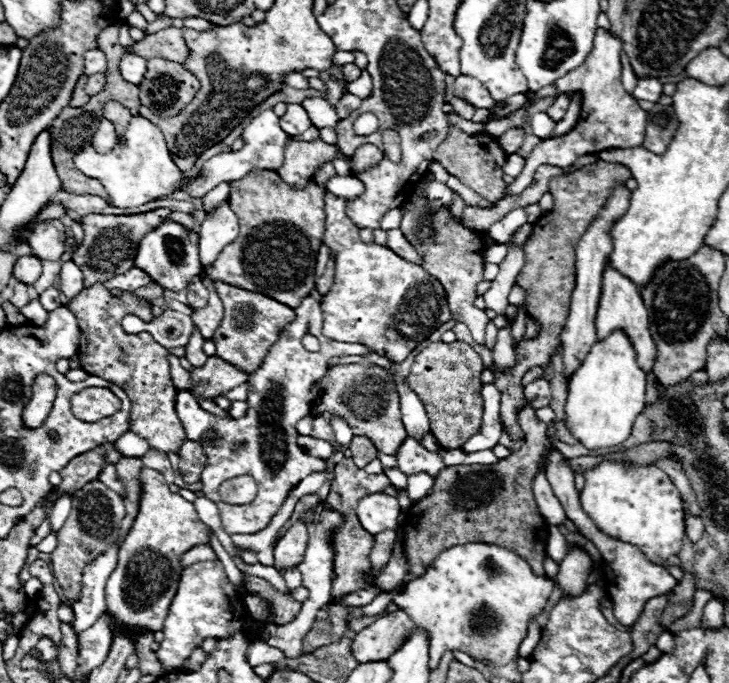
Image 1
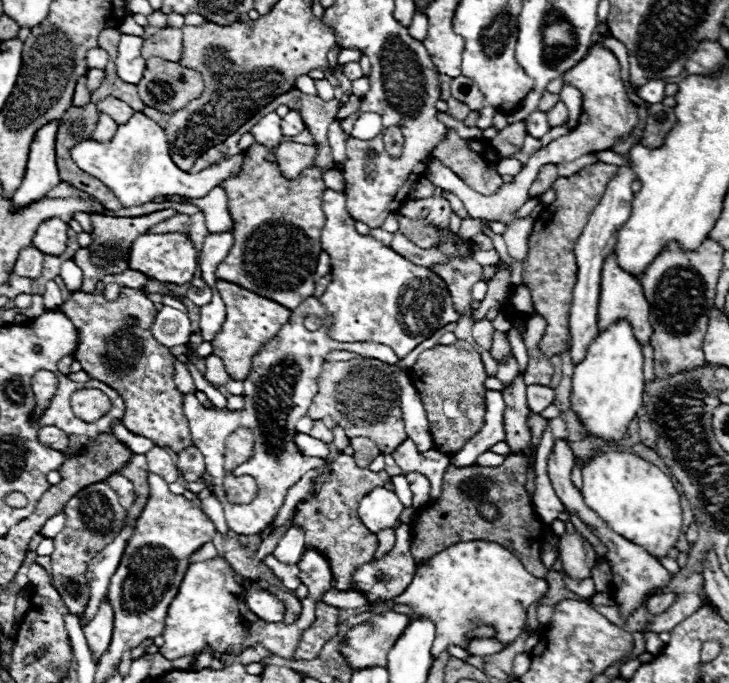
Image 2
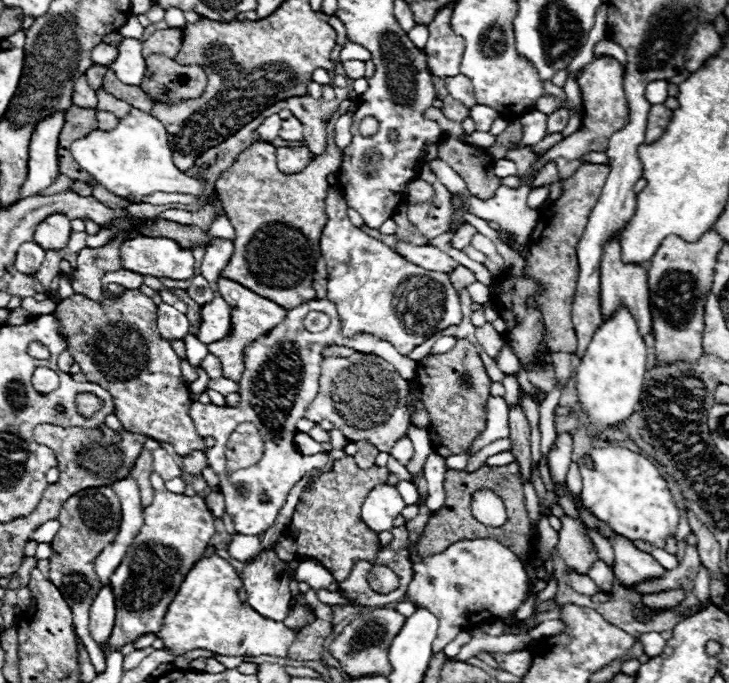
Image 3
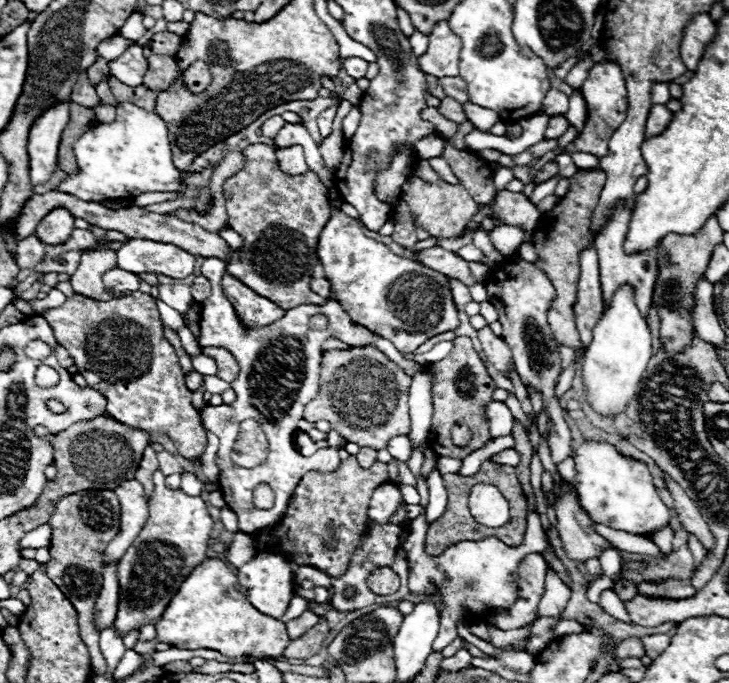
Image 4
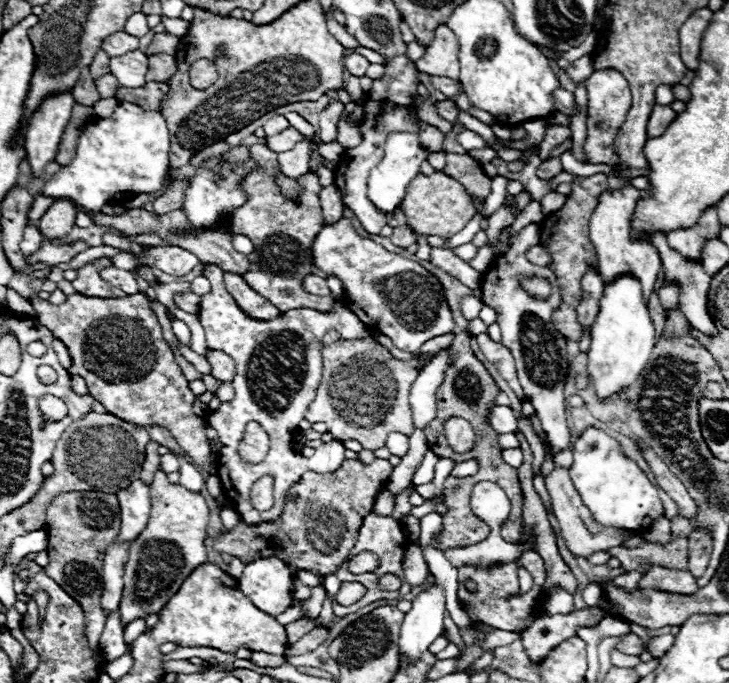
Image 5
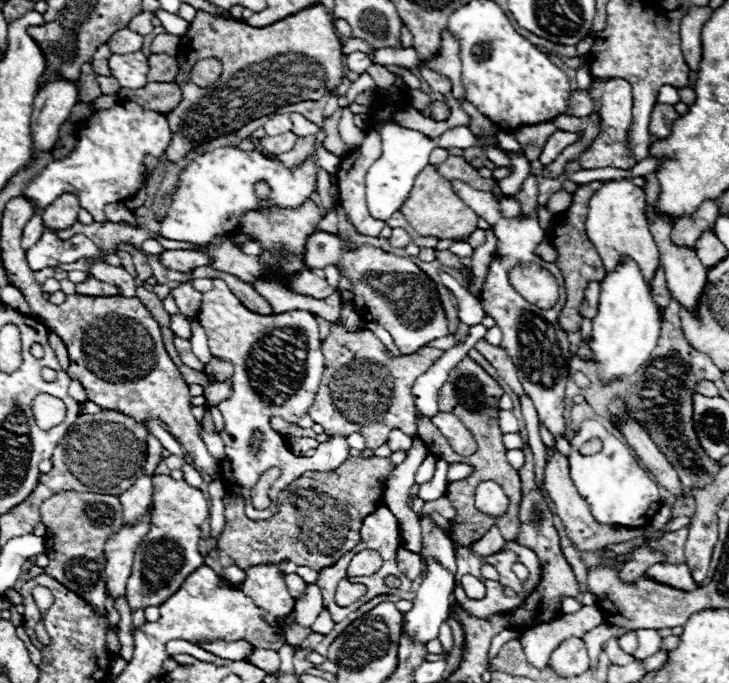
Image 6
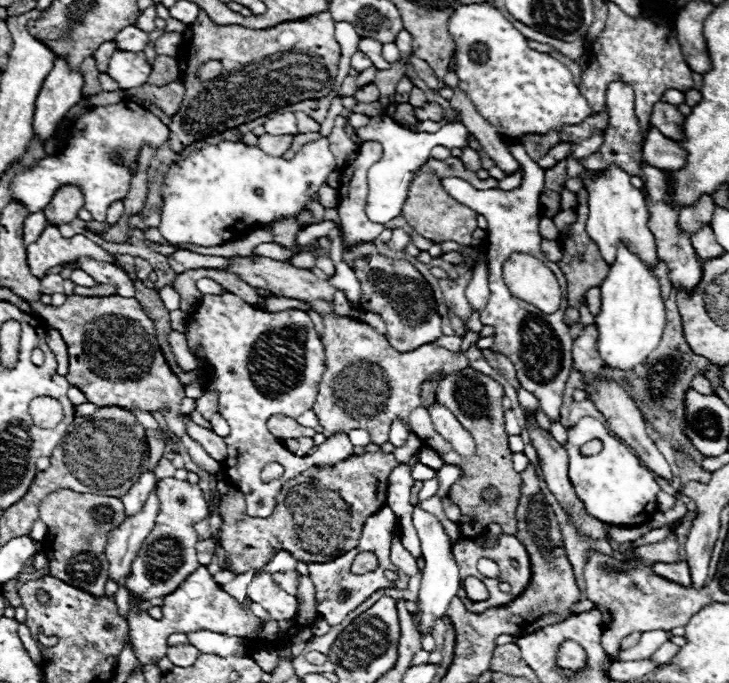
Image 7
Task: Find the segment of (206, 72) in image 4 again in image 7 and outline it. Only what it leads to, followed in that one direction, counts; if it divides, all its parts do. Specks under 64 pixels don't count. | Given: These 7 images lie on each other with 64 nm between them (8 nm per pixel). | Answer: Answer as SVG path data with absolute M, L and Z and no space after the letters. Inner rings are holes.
M210 60L210 62L200 66L198 78L202 78L206 82L206 80L212 80L214 76L220 76L220 72L222 72L222 64L218 60Z

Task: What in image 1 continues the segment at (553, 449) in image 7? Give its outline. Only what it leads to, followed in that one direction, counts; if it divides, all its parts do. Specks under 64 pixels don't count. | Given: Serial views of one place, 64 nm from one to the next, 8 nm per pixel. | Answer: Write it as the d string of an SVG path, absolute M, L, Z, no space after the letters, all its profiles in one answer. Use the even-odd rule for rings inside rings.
M568 546L568 554L560 562L558 584L568 596L580 596L592 570L590 554L578 546Z

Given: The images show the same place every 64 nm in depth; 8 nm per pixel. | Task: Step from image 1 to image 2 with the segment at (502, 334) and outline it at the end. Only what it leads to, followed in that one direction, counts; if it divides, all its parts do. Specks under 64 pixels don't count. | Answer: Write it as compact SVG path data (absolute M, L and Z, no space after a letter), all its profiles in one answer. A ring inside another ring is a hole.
M512 358L512 360L508 360L506 364L500 364L500 366L498 366L496 378L500 378L506 386L510 386L516 376L518 376L518 362L516 362L516 358Z

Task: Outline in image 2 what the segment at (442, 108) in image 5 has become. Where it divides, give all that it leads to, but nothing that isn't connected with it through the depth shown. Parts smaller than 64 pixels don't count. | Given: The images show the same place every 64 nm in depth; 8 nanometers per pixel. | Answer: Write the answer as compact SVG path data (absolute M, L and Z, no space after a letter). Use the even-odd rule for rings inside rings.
M448 98L448 100L446 100L446 104L448 104L446 114L450 114L450 116L452 116L452 118L456 118L456 120L464 120L464 118L472 112L466 104L462 104L462 102L454 100L454 98Z

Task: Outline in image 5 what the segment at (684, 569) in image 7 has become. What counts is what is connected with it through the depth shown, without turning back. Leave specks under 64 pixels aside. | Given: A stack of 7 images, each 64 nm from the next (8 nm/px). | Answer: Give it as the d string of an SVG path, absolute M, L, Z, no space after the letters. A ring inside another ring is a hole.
M654 566L642 576L640 588L656 588L664 592L678 592L678 594L692 594L698 590L694 576L688 570L672 570L672 568L660 568Z

